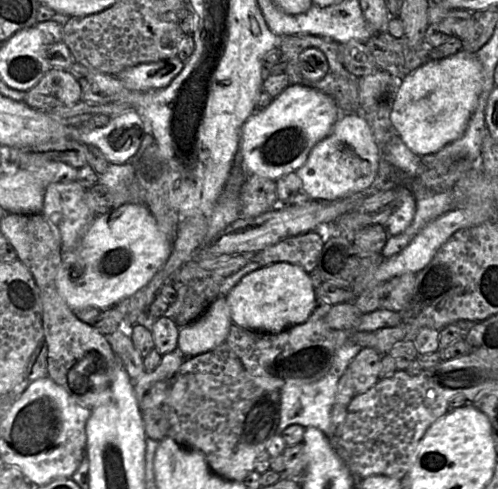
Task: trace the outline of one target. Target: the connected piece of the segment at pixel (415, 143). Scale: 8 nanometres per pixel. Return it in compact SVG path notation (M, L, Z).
M462 50L443 59L429 60L400 80L395 91L390 94L390 118L395 131L407 148L422 157L435 154L447 144L459 139L476 107L482 78L482 66L476 53Z

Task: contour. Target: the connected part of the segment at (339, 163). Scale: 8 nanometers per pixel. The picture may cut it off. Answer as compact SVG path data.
M360 110L342 114L329 135L313 146L306 162L295 172L309 198L338 200L370 188L377 176L379 160L379 148Z

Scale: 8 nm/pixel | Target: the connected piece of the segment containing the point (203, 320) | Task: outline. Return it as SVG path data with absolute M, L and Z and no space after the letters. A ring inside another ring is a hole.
M219 296L194 322L181 327L178 349L185 357L208 352L226 341L233 322L225 296Z

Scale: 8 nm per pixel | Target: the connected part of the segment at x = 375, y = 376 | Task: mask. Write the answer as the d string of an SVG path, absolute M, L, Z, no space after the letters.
M371 347L362 348L348 365L355 395L368 391L379 381L382 355Z

